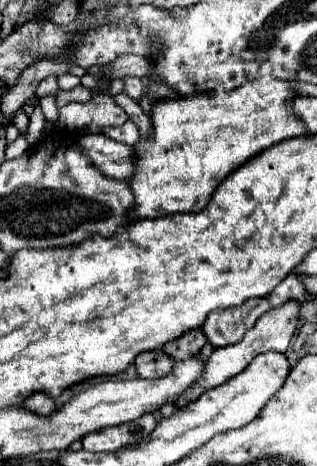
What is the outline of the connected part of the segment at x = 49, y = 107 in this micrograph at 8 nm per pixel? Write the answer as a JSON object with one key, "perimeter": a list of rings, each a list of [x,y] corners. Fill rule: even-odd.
{"perimeter":[[[53,97],[41,99],[41,101],[39,101],[39,105],[41,105],[41,109],[43,109],[45,119],[47,119],[47,121],[51,121],[51,123],[57,123],[57,107],[55,107],[55,101],[51,101],[51,99],[53,99]],[[45,101],[49,101],[49,103],[45,103]]]}

